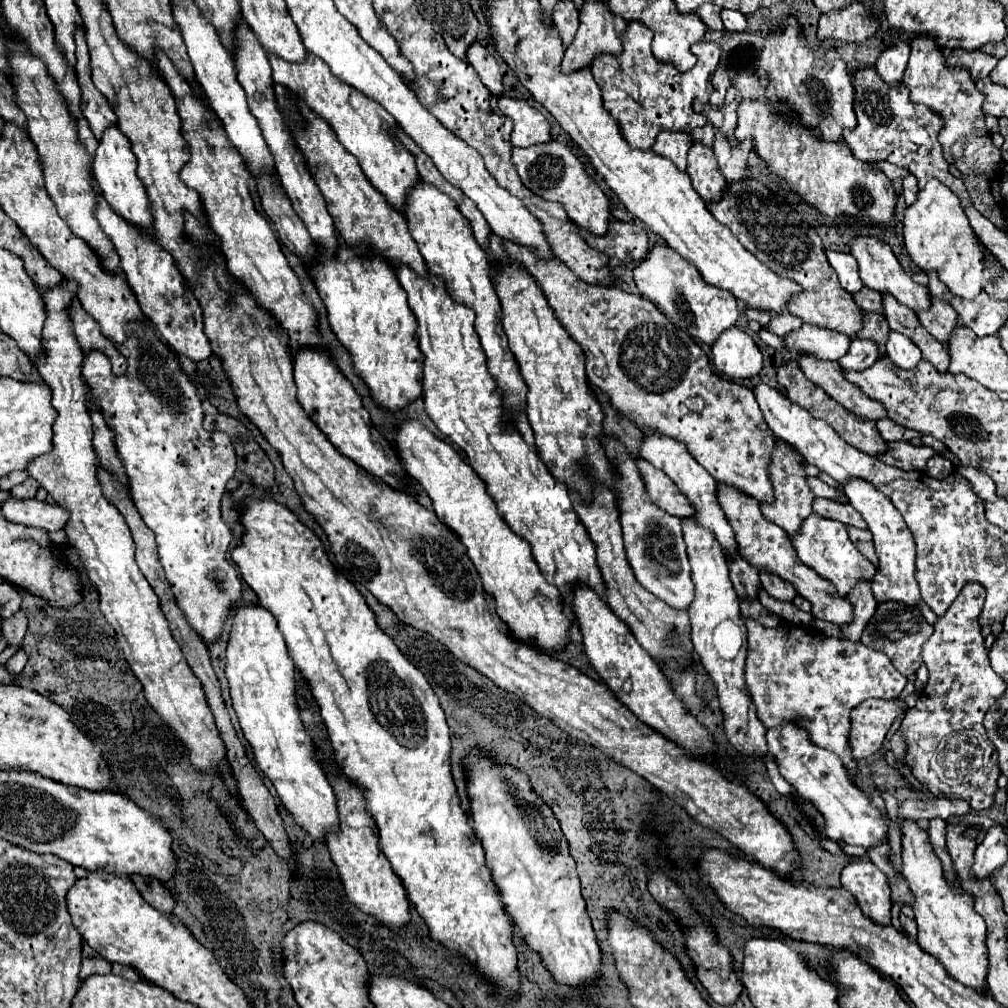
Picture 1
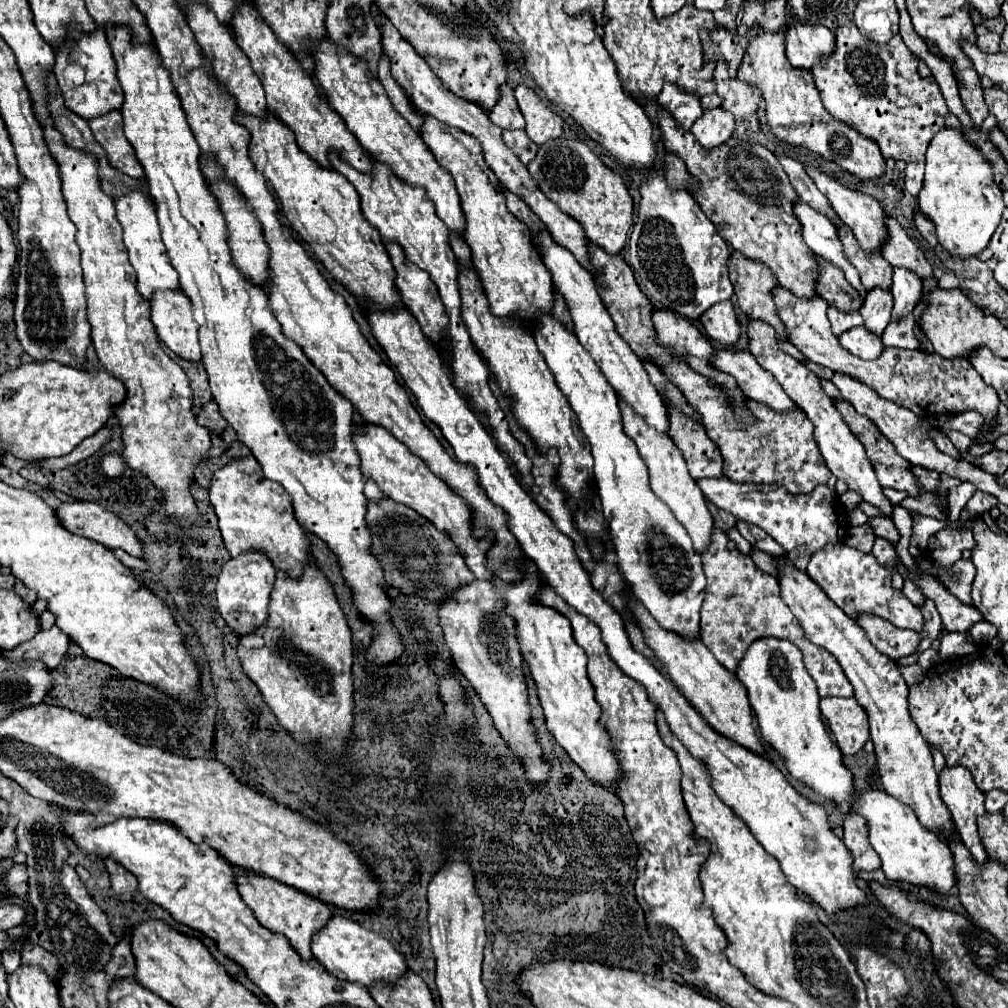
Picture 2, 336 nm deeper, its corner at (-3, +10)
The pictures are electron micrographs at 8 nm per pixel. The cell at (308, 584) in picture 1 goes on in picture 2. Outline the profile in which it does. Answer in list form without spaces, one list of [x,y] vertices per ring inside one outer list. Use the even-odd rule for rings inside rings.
[[[253,456],[237,458],[233,462],[229,462],[227,466],[219,468],[213,474],[207,490],[209,490],[209,502],[213,504],[213,510],[219,518],[219,530],[223,532],[225,548],[229,550],[231,556],[239,556],[245,552],[263,552],[273,560],[275,570],[283,570],[289,576],[297,576],[303,570],[303,564],[307,562],[311,552],[309,552],[309,540],[307,540],[303,528],[299,528],[299,524],[295,520],[295,514],[291,508],[291,496],[283,490],[281,484],[265,478],[259,462]]]

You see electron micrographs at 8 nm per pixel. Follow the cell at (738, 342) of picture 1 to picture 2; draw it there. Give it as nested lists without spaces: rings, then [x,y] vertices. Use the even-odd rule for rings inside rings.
[[[729,300],[719,302],[717,306],[711,306],[709,310],[703,312],[699,318],[707,336],[713,338],[715,342],[721,342],[723,346],[733,346],[739,340],[739,322],[733,310],[733,304]]]

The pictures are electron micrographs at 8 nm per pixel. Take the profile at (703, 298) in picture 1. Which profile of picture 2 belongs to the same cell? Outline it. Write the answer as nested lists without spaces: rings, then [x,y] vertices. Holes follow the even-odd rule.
[[[651,170],[647,172],[647,178],[641,182],[639,192],[641,192],[639,216],[629,238],[629,264],[637,280],[641,280],[641,288],[647,294],[647,298],[653,302],[653,306],[657,310],[669,310],[675,314],[683,314],[685,318],[697,320],[713,304],[721,300],[729,300],[733,296],[733,284],[729,280],[729,270],[727,270],[729,246],[717,234],[715,226],[703,214],[703,210],[693,200],[693,196],[687,190],[669,186],[665,176],[653,174]]]

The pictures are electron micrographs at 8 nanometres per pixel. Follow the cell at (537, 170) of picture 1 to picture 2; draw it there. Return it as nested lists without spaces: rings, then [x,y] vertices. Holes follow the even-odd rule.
[[[567,138],[549,140],[539,146],[537,158],[527,168],[549,200],[585,228],[585,236],[593,244],[607,254],[619,254],[625,248],[627,234],[633,226],[633,200],[623,178],[609,170],[583,142]]]

